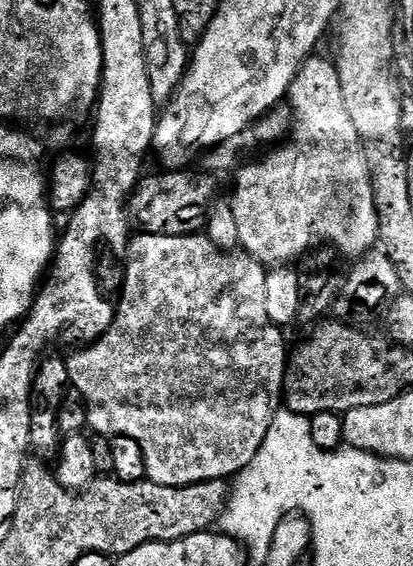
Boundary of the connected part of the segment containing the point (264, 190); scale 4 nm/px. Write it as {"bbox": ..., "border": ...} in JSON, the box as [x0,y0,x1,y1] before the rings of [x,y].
{"bbox":[229,59,381,266],"border":[[[333,59],[318,60],[303,64],[298,75],[302,78],[302,84],[291,82],[291,88],[294,89],[294,97],[289,100],[292,108],[302,108],[302,116],[306,116],[306,128],[302,128],[302,140],[298,140],[298,148],[294,148],[294,152],[284,152],[281,147],[275,147],[278,156],[274,156],[274,160],[270,160],[270,164],[266,164],[266,168],[256,168],[250,162],[250,172],[244,172],[241,168],[238,171],[242,174],[242,192],[234,192],[238,195],[238,204],[229,201],[232,208],[232,214],[238,212],[236,217],[236,225],[239,231],[238,243],[244,249],[245,255],[254,257],[259,264],[263,266],[286,266],[291,262],[297,261],[299,258],[306,256],[311,251],[310,243],[318,240],[322,242],[332,242],[346,256],[352,257],[352,260],[359,259],[367,255],[373,248],[374,244],[378,244],[381,235],[381,220],[374,206],[374,184],[371,182],[370,167],[367,164],[367,158],[362,152],[362,144],[359,135],[356,134],[356,122],[352,122],[352,118],[348,115],[348,105],[344,102],[344,90],[340,90],[340,74],[334,69]]]}

